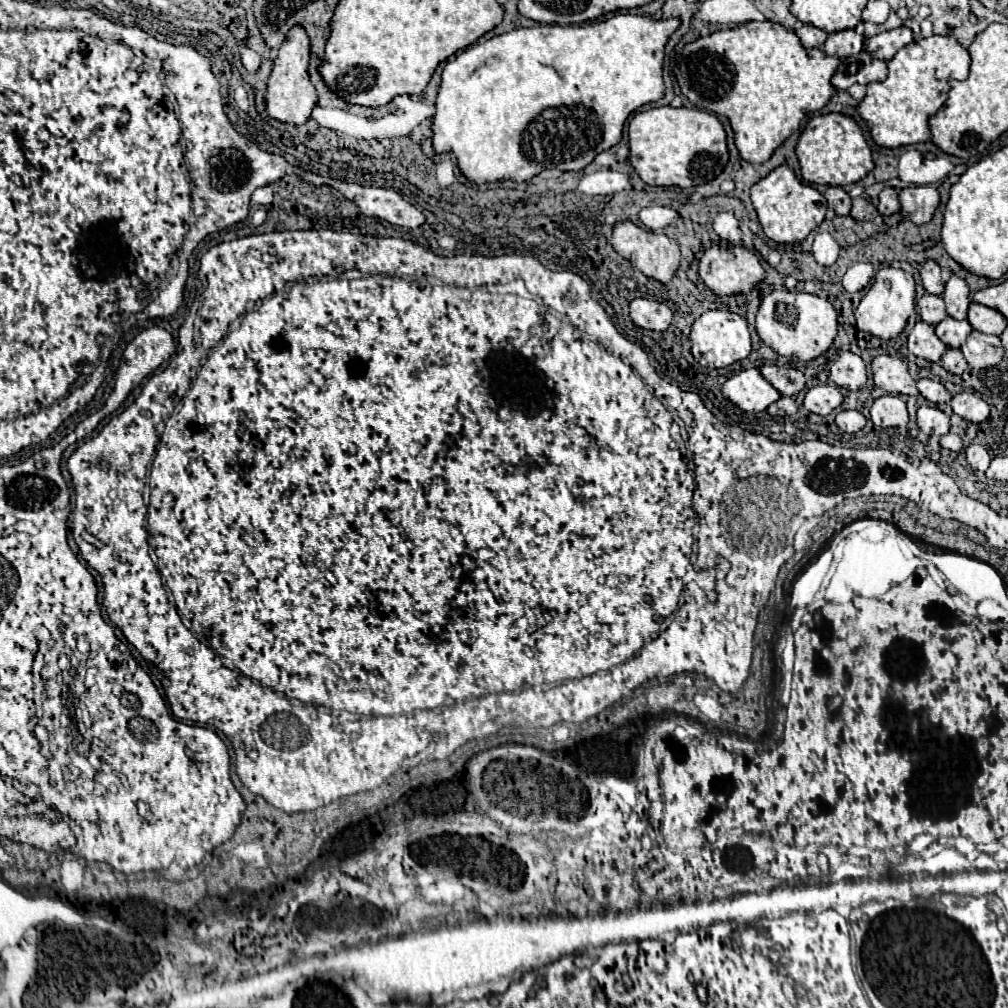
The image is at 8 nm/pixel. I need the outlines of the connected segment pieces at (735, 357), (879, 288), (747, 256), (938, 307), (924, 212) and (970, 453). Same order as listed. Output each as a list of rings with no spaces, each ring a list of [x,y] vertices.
[[[708,310],[694,324],[690,332],[692,356],[706,368],[724,368],[750,354],[750,330],[746,318],[730,310]]]
[[[892,266],[880,268],[874,276],[874,284],[868,288],[860,306],[854,312],[858,328],[882,340],[896,338],[904,330],[908,316],[914,312],[914,294],[916,294],[916,284],[910,272],[904,272]]]
[[[720,240],[708,248],[702,258],[700,258],[700,278],[704,280],[704,284],[718,296],[724,294],[750,294],[754,290],[754,286],[764,278],[764,270],[758,262],[758,258],[754,256],[754,252],[750,252],[744,246],[737,246]]]
[[[928,292],[918,300],[918,314],[924,322],[928,322],[932,326],[936,326],[938,322],[942,322],[948,316],[942,296],[934,296]]]
[[[908,186],[900,190],[900,204],[902,214],[910,216],[914,224],[926,224],[940,204],[940,194],[934,186]]]
[[[970,444],[966,448],[966,460],[968,460],[970,468],[976,470],[976,472],[986,472],[988,466],[990,466],[990,454],[980,444]]]

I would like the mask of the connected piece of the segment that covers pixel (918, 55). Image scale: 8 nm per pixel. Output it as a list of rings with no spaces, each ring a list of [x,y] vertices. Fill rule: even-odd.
[[[954,36],[918,38],[904,46],[892,60],[888,60],[886,80],[868,84],[866,96],[858,106],[860,116],[870,124],[872,138],[886,148],[930,140],[930,116],[944,106],[952,82],[968,78],[968,68],[970,54]]]

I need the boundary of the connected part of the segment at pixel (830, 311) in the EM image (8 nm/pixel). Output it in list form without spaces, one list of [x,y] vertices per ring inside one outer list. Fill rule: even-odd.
[[[772,290],[760,302],[756,314],[756,332],[762,338],[762,342],[776,350],[778,354],[798,360],[812,360],[826,352],[836,338],[838,332],[836,310],[828,300],[816,294]]]

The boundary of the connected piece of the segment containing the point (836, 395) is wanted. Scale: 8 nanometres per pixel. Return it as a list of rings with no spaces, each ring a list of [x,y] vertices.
[[[822,384],[822,386],[814,386],[806,392],[806,398],[804,398],[804,408],[814,412],[814,414],[820,414],[820,416],[826,416],[830,412],[834,412],[836,408],[840,408],[844,396],[840,392],[838,386],[832,386],[832,384]]]

